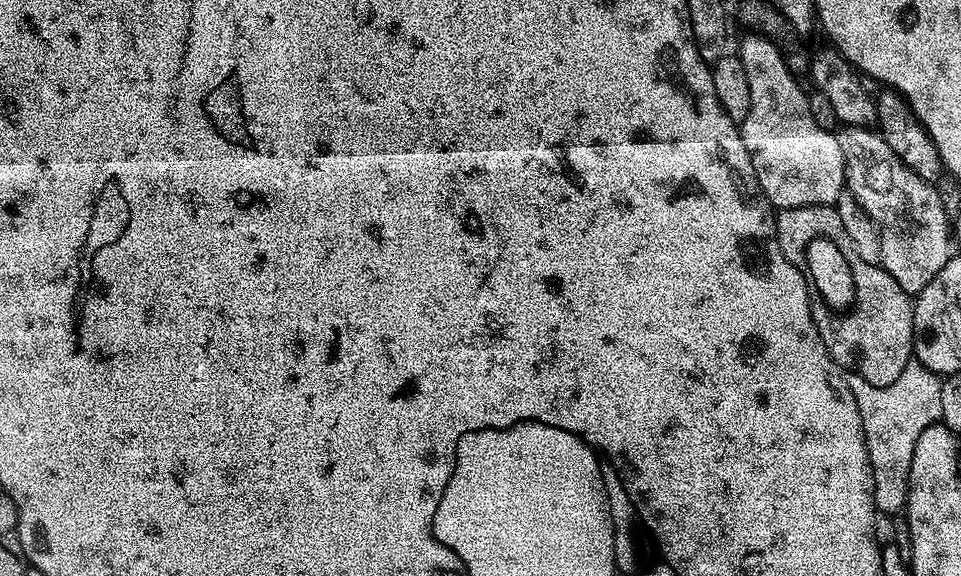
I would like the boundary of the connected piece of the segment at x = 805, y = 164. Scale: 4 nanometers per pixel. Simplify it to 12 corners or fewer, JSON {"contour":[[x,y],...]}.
{"contour":[[745,35],[739,125],[773,209],[835,205],[836,132],[814,122],[785,53]]}

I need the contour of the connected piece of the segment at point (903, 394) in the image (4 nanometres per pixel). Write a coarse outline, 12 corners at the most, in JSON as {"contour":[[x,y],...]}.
{"contour":[[919,360],[890,386],[844,376],[877,513],[905,511],[914,445],[941,423],[942,380]]}

